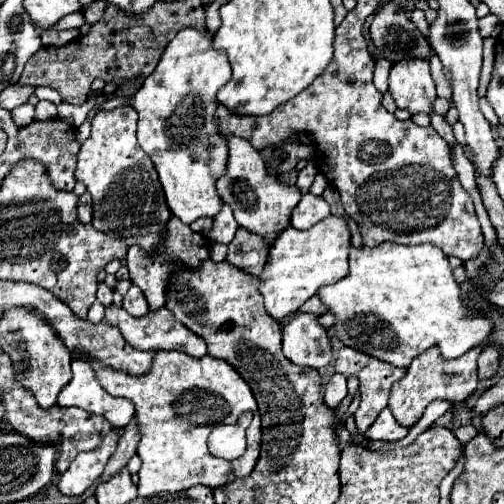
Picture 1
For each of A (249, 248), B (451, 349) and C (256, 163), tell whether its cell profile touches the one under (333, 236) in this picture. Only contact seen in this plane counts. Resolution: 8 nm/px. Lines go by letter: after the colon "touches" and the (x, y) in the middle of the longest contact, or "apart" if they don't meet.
A: touches (265, 261)
B: touches (340, 278)
C: touches (278, 234)

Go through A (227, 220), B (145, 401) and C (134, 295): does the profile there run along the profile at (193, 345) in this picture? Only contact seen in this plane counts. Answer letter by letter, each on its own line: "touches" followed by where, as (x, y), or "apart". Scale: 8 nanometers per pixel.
A: apart
B: touches (183, 352)
C: touches (132, 314)

